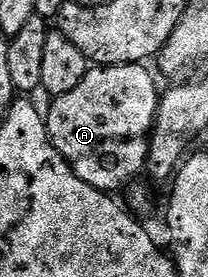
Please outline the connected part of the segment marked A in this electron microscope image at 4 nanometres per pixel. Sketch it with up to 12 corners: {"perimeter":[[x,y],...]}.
{"perimeter":[[97,65],[46,109],[52,146],[103,193],[148,163],[162,89]]}

